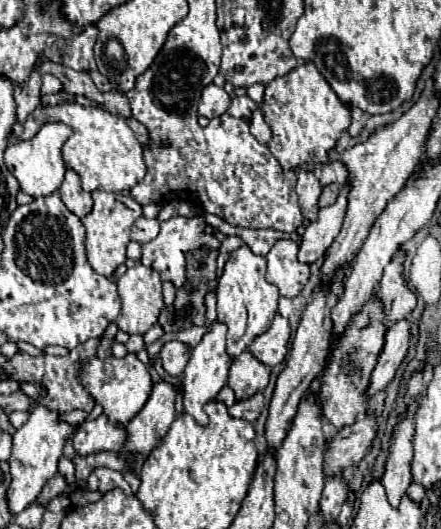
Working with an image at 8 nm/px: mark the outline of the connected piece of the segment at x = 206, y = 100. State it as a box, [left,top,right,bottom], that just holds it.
[198,84,230,120]

